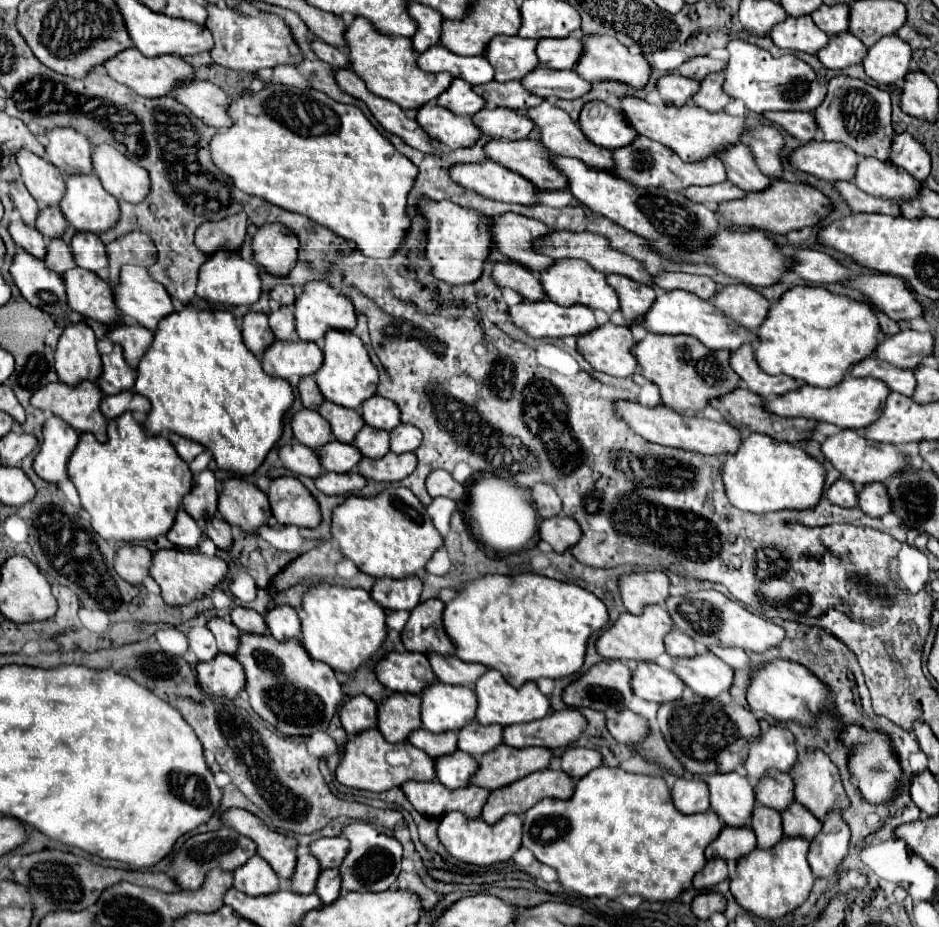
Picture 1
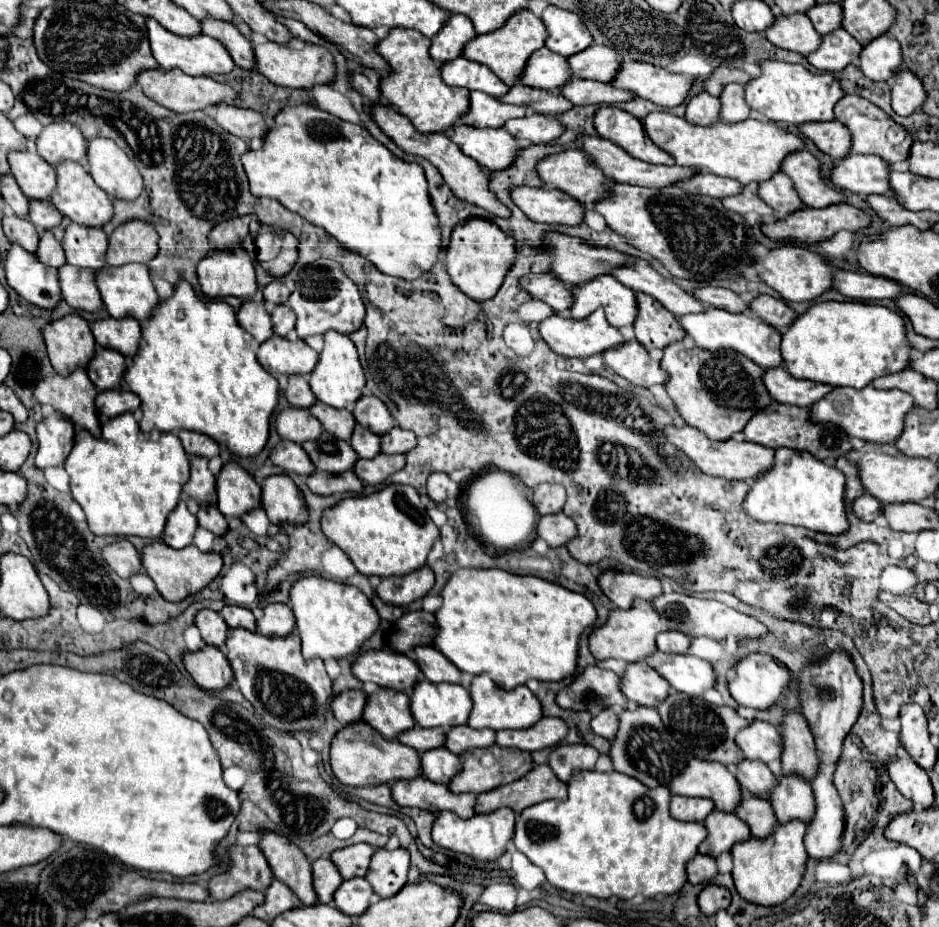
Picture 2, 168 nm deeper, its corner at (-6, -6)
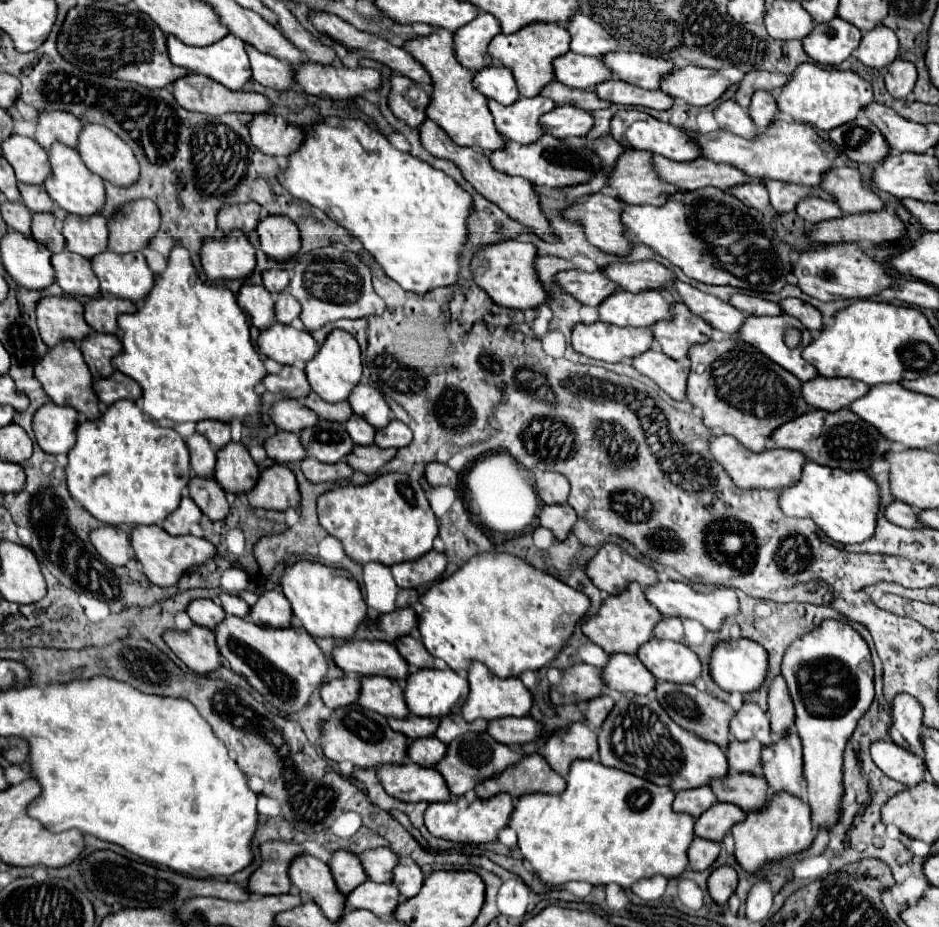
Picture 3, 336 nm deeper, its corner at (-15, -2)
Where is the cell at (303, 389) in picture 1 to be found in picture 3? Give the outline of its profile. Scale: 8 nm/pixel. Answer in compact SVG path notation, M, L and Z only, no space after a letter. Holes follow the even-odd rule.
M283 366L279 374L267 374L261 382L269 392L281 398L297 398L303 400L311 388L305 376L305 370L301 366Z

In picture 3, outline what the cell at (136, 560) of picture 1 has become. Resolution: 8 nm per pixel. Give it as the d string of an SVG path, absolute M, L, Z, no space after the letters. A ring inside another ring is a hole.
M99 526L89 532L89 540L95 550L115 566L125 566L131 560L129 536L117 526Z

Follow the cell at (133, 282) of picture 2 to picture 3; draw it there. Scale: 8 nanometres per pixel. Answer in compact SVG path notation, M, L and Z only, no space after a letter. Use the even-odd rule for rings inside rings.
M111 250L93 256L91 266L101 284L103 296L127 298L141 302L153 288L155 276L141 252L115 254Z

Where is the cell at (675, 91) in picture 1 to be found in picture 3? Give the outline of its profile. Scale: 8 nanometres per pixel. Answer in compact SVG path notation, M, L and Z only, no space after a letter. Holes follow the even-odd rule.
M725 100L715 108L715 120L721 130L729 130L741 138L753 140L759 130L755 128L755 122L749 118L749 114L735 102L735 100Z

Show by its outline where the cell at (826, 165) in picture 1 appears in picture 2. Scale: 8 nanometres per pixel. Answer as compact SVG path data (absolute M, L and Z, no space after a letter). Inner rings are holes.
M848 154L846 158L834 162L834 168L830 170L830 182L860 196L886 194L890 190L888 172L888 164L878 156Z

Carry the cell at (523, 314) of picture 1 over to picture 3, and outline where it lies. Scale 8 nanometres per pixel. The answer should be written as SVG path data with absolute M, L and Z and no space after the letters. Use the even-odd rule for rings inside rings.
M605 322L577 324L571 342L583 356L617 364L651 350L653 332L651 328L619 328Z

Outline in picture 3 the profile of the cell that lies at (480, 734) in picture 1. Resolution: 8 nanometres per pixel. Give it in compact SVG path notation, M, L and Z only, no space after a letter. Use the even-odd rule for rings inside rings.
M451 714L451 716L443 716L439 722L439 728L435 732L435 736L443 742L449 744L451 740L467 734L467 732L485 732L487 728L487 720L475 720L475 722L465 722L461 718L461 714Z

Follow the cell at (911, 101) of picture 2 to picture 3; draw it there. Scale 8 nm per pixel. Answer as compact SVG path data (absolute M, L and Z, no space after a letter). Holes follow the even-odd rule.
M897 58L897 60L893 60L891 66L887 66L887 72L885 72L883 80L885 80L885 88L891 96L905 98L917 82L915 64Z

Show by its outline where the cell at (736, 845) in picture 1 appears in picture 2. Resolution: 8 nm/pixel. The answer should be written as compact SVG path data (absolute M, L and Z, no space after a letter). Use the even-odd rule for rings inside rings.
M714 810L704 820L704 826L708 828L708 836L700 844L700 854L708 854L716 858L724 852L730 852L734 844L750 840L750 828L746 828L746 824L738 820L736 814Z

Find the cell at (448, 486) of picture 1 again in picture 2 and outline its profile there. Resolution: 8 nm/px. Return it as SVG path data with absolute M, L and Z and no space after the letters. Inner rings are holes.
M436 472L436 474L430 474L428 478L428 496L440 504L440 502L446 502L448 498L458 498L460 494L460 486L450 480L448 474L442 474L442 472Z

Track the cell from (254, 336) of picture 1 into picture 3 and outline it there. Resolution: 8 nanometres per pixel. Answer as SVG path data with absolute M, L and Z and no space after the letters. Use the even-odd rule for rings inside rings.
M243 284L241 290L237 292L237 302L241 310L249 316L251 324L257 326L259 330L265 330L267 326L273 324L273 298L271 294L263 288L263 284Z

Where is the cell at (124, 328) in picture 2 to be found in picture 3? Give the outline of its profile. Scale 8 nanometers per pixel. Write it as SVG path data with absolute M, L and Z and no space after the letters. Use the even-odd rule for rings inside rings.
M91 298L85 304L85 320L87 324L103 334L115 334L117 332L117 316L125 312L135 312L135 304L131 300L119 300L119 298Z

